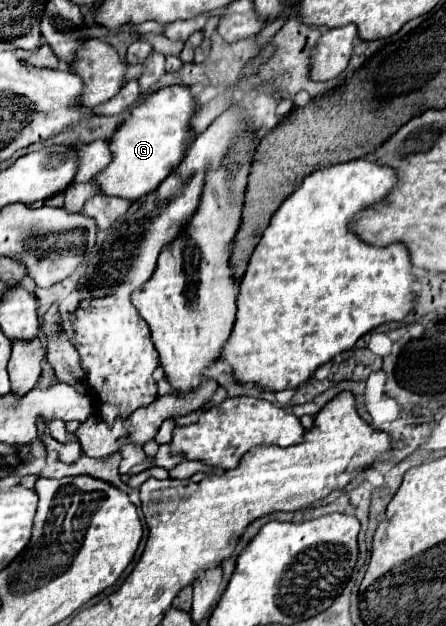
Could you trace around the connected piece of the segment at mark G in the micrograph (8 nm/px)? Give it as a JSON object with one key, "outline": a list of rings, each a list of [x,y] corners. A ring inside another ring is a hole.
{"outline":[[[161,87],[157,93],[149,95],[143,103],[131,109],[129,117],[115,129],[109,139],[109,151],[113,155],[111,163],[93,177],[93,183],[103,195],[121,197],[135,201],[149,195],[159,187],[159,183],[177,167],[189,147],[191,131],[189,119],[193,115],[195,101],[189,87]]]}

